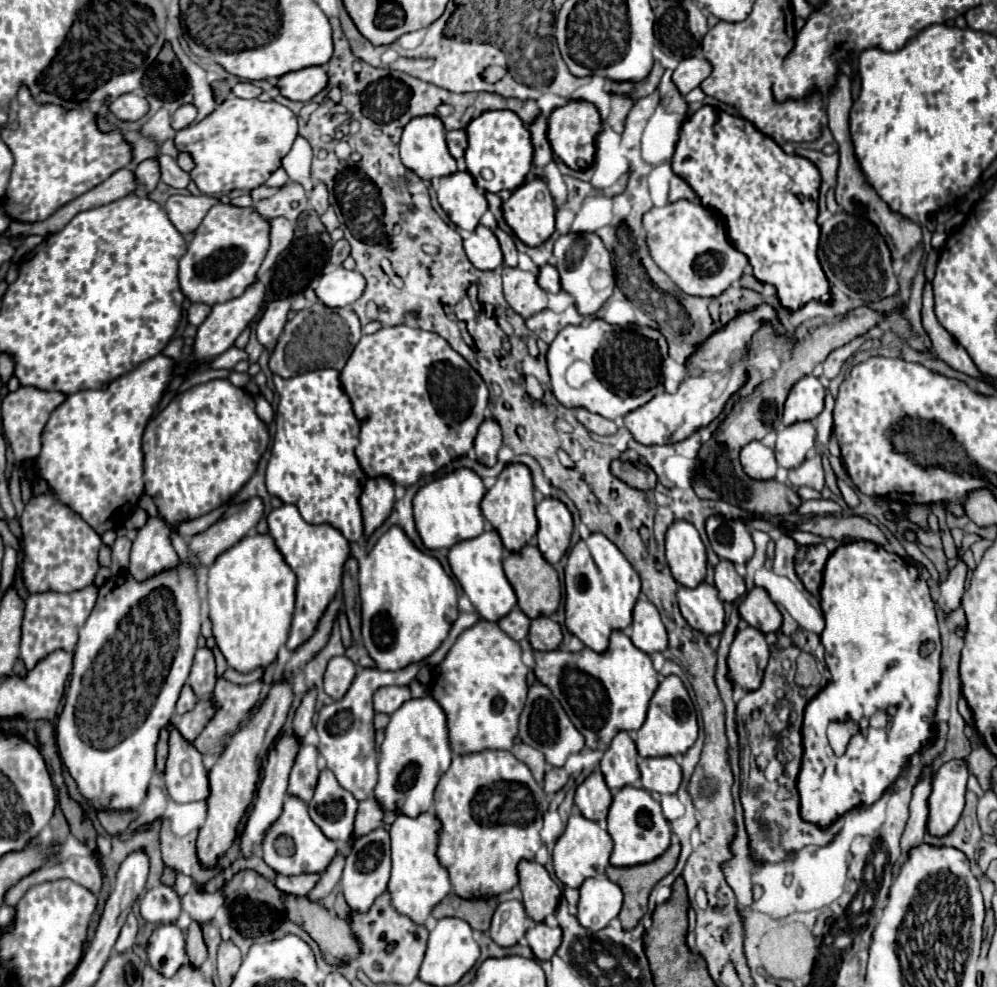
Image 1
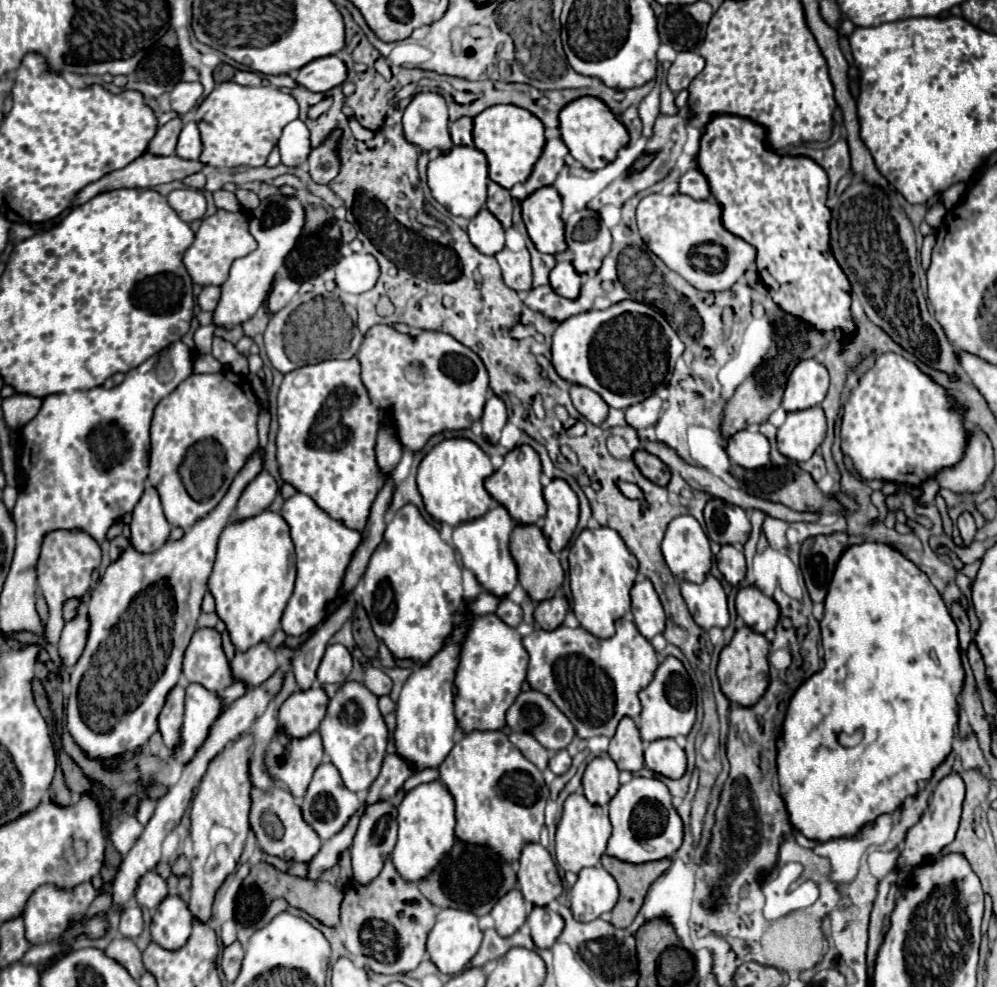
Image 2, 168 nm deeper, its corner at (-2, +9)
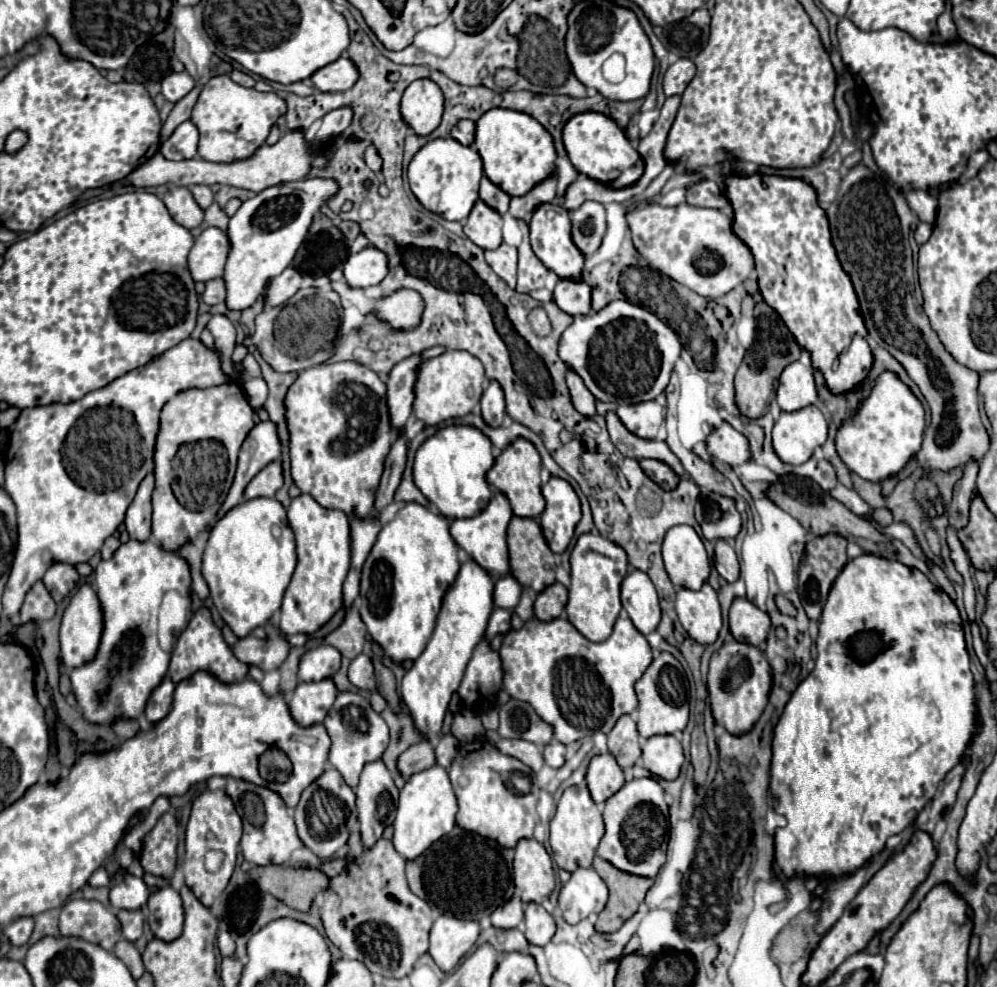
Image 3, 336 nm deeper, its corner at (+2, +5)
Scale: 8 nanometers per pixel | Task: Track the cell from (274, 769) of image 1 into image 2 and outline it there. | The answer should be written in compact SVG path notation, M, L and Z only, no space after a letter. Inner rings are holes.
M310 687L292 693L278 711L278 727L290 737L306 737L320 727L326 715L328 695L322 687Z

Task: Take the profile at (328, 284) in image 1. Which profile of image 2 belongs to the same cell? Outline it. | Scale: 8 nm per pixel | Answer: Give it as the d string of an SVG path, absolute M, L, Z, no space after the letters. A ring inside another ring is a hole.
M353 241L340 247L341 255L335 264L336 285L346 293L364 293L376 285L380 267L374 255L358 251L362 249L361 241Z

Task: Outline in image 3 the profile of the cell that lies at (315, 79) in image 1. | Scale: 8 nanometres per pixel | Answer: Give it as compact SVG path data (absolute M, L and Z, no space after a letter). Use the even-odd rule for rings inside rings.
M340 57L334 63L328 63L326 67L312 73L312 83L316 89L326 93L346 91L350 89L358 79L358 69L348 57Z

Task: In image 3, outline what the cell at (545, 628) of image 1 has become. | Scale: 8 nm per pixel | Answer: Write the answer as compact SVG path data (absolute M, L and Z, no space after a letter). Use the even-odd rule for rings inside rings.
M554 583L548 589L544 589L536 601L534 601L534 615L540 621L552 621L558 619L566 607L568 601L568 591L564 585Z

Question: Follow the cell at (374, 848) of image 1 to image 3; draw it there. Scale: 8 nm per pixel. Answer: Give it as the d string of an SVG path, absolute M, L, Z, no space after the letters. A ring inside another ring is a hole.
M382 761L370 763L364 767L360 775L360 783L356 787L356 809L358 809L358 823L360 823L360 841L364 849L370 849L378 839L382 839L384 829L394 823L396 805L398 805L398 789L392 781L390 771Z

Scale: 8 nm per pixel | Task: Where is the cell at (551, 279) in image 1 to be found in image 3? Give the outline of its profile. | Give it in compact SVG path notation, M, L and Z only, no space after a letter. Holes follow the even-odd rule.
M560 279L554 289L554 303L570 313L590 313L590 287L584 279L580 281L564 281Z

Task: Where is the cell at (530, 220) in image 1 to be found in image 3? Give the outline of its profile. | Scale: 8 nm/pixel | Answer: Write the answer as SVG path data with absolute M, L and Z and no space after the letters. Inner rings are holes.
M544 203L538 205L532 213L532 219L528 223L530 227L530 243L532 243L532 251L536 253L536 257L548 267L552 269L558 277L562 279L580 279L580 271L582 271L582 263L584 257L582 253L576 249L576 245L572 243L570 237L570 219L568 219L568 211L560 205L554 203Z

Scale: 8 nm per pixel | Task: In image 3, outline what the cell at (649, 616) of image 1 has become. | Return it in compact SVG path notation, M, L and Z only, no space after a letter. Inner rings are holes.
M632 571L622 581L622 607L628 611L634 627L648 635L660 623L660 605L650 577L642 571Z

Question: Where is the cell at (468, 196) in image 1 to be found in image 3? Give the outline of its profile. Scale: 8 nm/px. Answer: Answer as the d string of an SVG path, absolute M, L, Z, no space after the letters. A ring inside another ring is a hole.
M434 139L426 143L412 159L408 167L410 189L416 199L432 213L442 215L448 221L464 223L474 203L478 201L478 185L482 179L482 157L472 147L460 145L456 139Z

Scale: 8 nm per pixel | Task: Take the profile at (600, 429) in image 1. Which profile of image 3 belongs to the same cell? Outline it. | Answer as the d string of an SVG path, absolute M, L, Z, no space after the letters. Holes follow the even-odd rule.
M566 371L566 385L572 397L572 405L574 409L582 415L582 417L594 417L596 415L596 399L592 397L592 393L586 389L586 385L582 383L582 379L574 373L574 371Z

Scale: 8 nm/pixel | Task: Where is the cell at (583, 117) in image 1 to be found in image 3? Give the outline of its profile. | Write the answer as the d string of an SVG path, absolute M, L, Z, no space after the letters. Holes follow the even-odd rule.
M578 113L568 121L568 125L564 125L562 139L566 153L578 173L584 173L602 183L610 183L612 187L632 185L634 181L640 179L644 171L644 161L634 151L624 131L610 117L604 117L602 113Z

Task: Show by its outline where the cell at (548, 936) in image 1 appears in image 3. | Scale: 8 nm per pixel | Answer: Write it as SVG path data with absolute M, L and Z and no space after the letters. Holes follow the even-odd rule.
M528 903L526 905L524 925L526 925L526 939L532 945L538 945L538 947L544 947L552 939L552 935L556 931L554 919L538 903Z

